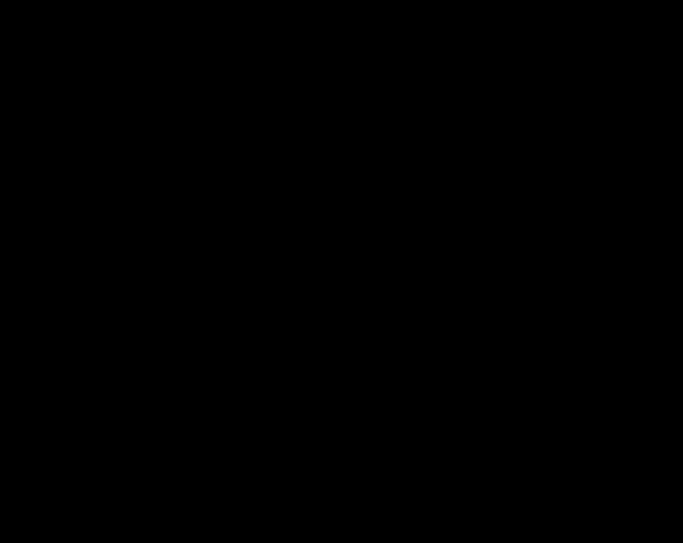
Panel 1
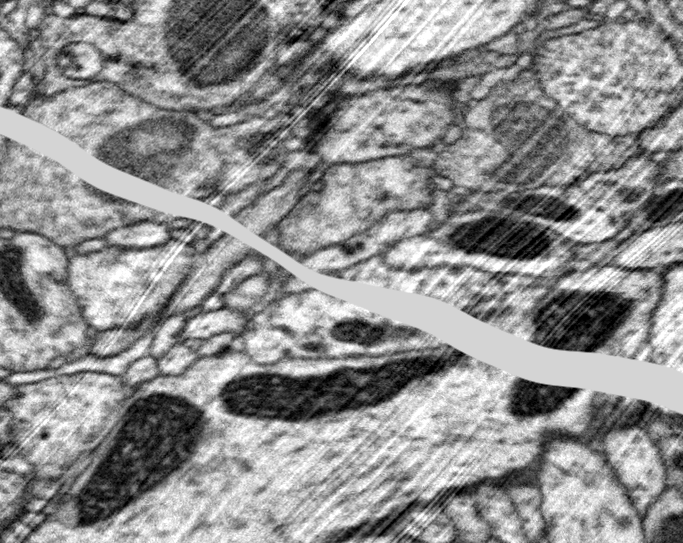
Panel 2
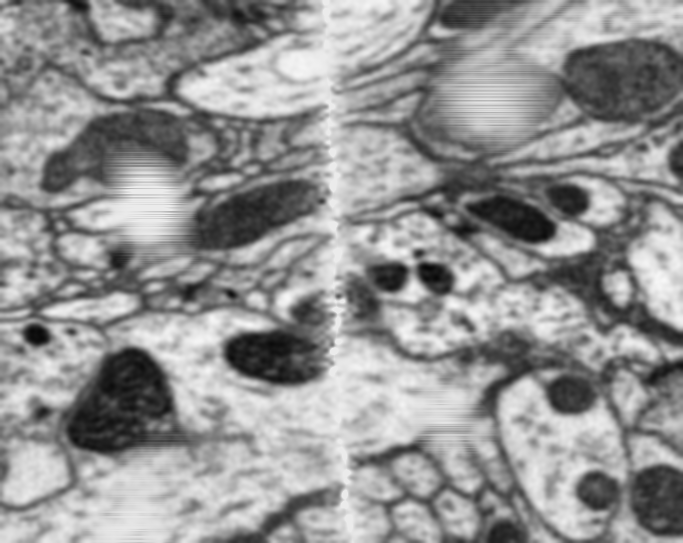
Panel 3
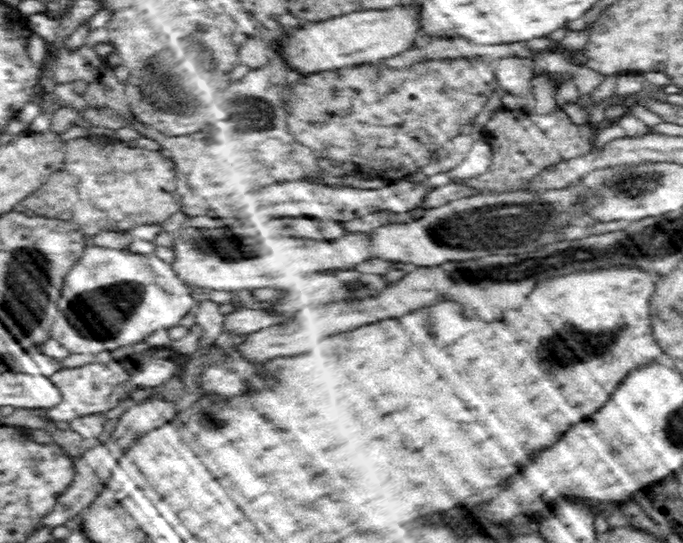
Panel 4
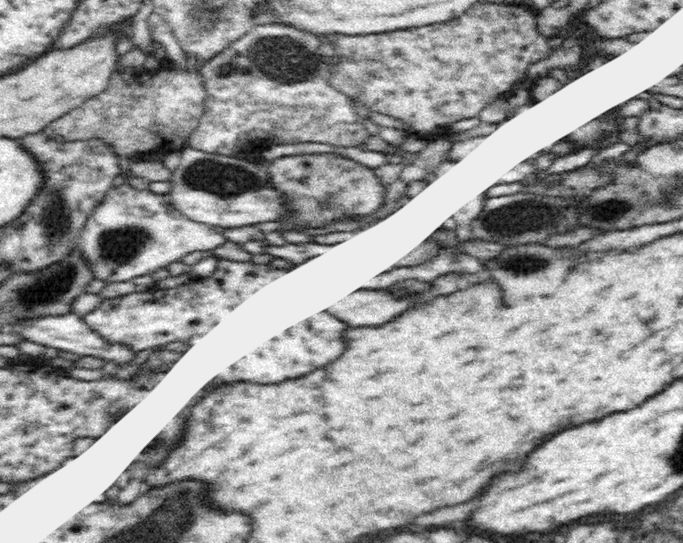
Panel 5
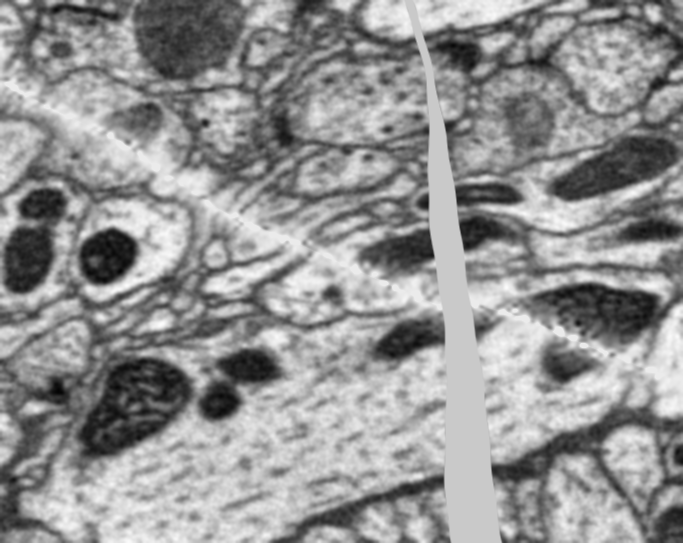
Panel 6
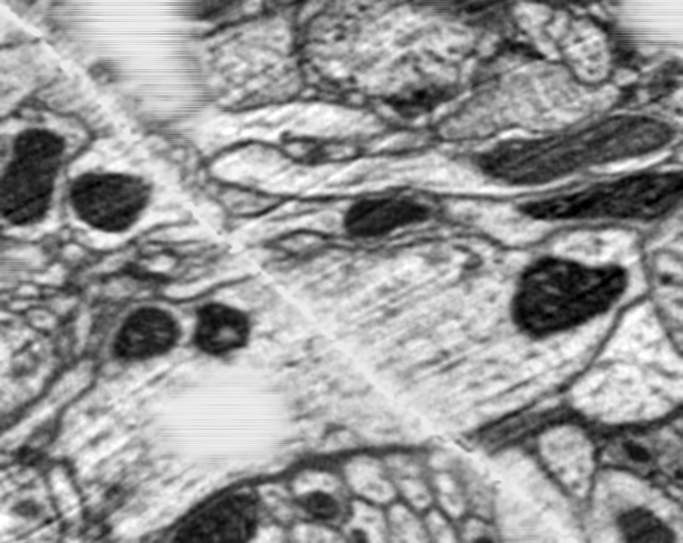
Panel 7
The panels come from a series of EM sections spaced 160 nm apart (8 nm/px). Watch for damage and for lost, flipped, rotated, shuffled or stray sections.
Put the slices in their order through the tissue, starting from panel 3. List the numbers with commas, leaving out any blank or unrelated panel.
3, 2, 6, 7, 4, 5

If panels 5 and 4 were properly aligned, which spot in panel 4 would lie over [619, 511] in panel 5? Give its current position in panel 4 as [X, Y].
[587, 523]

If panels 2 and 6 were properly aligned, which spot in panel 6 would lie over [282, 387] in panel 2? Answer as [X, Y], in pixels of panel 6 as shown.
[271, 352]

